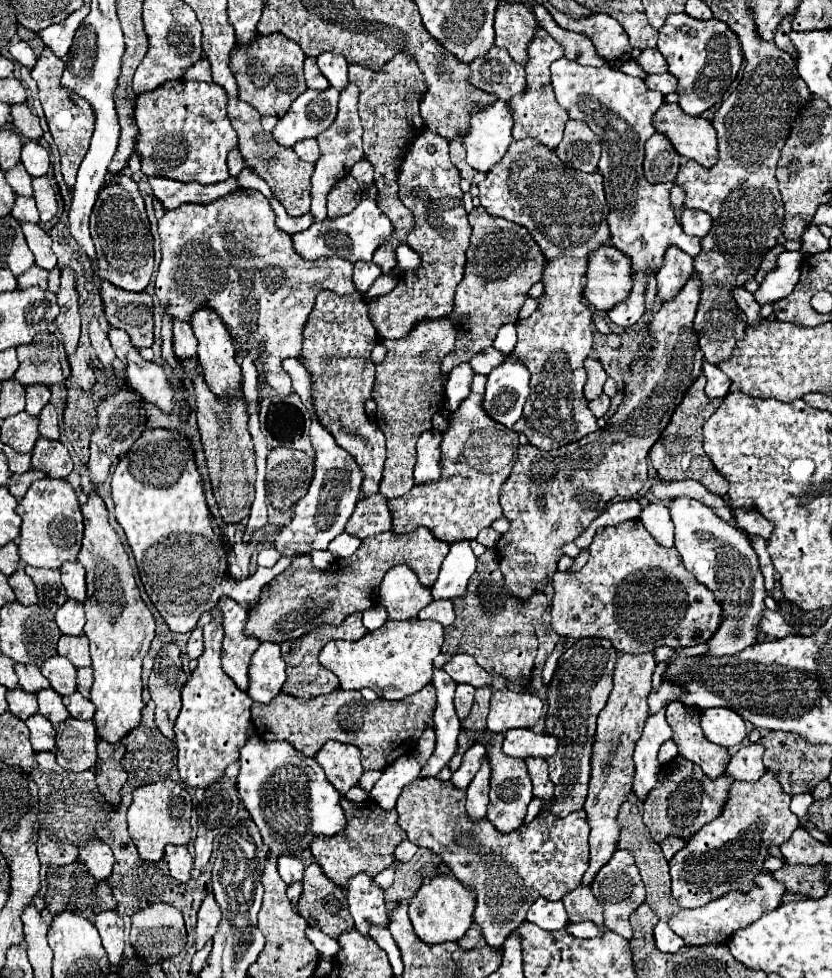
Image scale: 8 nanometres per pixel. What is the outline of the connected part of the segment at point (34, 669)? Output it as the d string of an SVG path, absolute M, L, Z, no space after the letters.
M16 664L16 674L20 678L20 688L26 692L40 692L50 686L50 682L42 676L40 668L34 664Z

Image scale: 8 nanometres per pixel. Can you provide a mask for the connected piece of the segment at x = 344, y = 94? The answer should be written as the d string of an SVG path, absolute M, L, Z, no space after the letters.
M348 84L340 92L340 104L338 104L338 116L326 132L318 134L318 144L322 148L322 156L316 162L314 174L312 174L312 208L310 214L314 216L314 222L326 220L326 196L332 190L332 186L350 174L350 168L354 162L364 158L362 152L362 124L358 118L358 88L354 84Z

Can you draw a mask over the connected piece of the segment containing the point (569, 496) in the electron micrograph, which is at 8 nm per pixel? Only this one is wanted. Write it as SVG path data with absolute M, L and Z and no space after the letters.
M692 274L690 280L680 288L680 292L672 300L662 302L662 308L652 316L652 332L656 338L656 348L650 352L650 362L644 366L640 360L636 360L636 364L630 366L626 374L624 402L620 404L618 412L606 422L604 428L600 428L590 436L584 436L578 442L566 444L550 452L542 452L530 444L518 448L518 460L500 496L504 516L510 520L510 530L502 534L496 546L496 552L500 556L500 570L504 576L504 588L510 596L524 600L530 598L534 592L542 592L546 582L558 570L558 560L564 554L562 546L574 542L580 534L584 534L586 528L592 524L592 520L602 514L608 500L618 496L632 498L644 488L648 478L648 466L646 466L648 452L660 438L666 424L670 422L670 416L674 414L674 408L680 404L686 388L702 372L704 354L698 348L698 338L692 328L696 308L700 302L700 292L702 292L702 280L698 274Z

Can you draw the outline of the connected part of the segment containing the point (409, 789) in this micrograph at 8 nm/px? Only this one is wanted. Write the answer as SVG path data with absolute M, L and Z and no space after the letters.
M418 778L414 780L414 784L406 786L402 790L402 796L398 798L396 804L398 824L408 834L410 842L440 854L444 864L454 872L454 876L474 892L476 896L474 922L482 928L482 936L486 938L486 942L490 946L498 946L508 938L512 930L518 928L518 924L526 920L528 908L540 896L546 896L548 900L560 900L566 892L582 884L582 876L590 866L590 848L588 848L590 826L584 810L578 810L568 818L558 818L550 812L544 812L538 814L530 824L520 826L510 834L500 834L488 820L482 820L478 824L470 822L466 816L465 805L466 791L450 784L450 780L442 782L438 778Z

